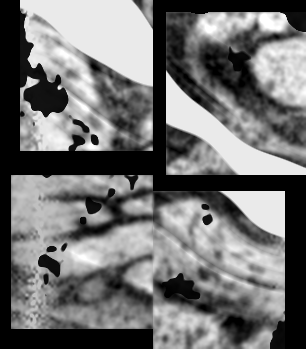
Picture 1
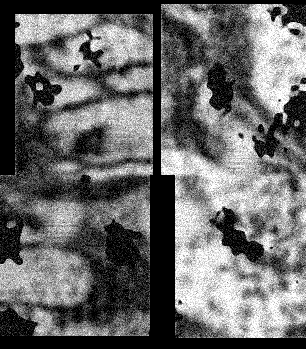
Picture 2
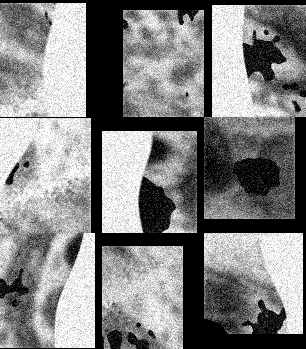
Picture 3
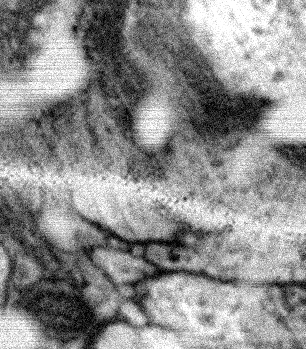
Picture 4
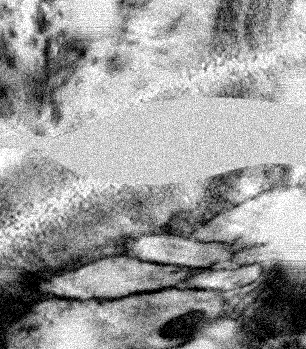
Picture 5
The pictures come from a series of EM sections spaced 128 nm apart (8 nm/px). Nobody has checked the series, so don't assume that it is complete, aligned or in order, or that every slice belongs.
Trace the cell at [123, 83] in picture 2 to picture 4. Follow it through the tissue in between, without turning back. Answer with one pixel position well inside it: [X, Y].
[242, 255]

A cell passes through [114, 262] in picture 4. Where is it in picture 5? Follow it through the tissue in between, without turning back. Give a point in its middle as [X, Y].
[225, 281]

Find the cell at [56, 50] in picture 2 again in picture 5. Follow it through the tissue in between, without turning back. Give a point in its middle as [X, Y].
[169, 249]

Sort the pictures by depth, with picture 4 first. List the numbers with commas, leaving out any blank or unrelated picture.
4, 5, 2, 1, 3

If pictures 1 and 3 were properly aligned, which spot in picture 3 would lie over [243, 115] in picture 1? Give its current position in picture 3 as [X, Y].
[251, 139]

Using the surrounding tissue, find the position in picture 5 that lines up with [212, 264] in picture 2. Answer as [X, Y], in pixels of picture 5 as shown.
[118, 74]

